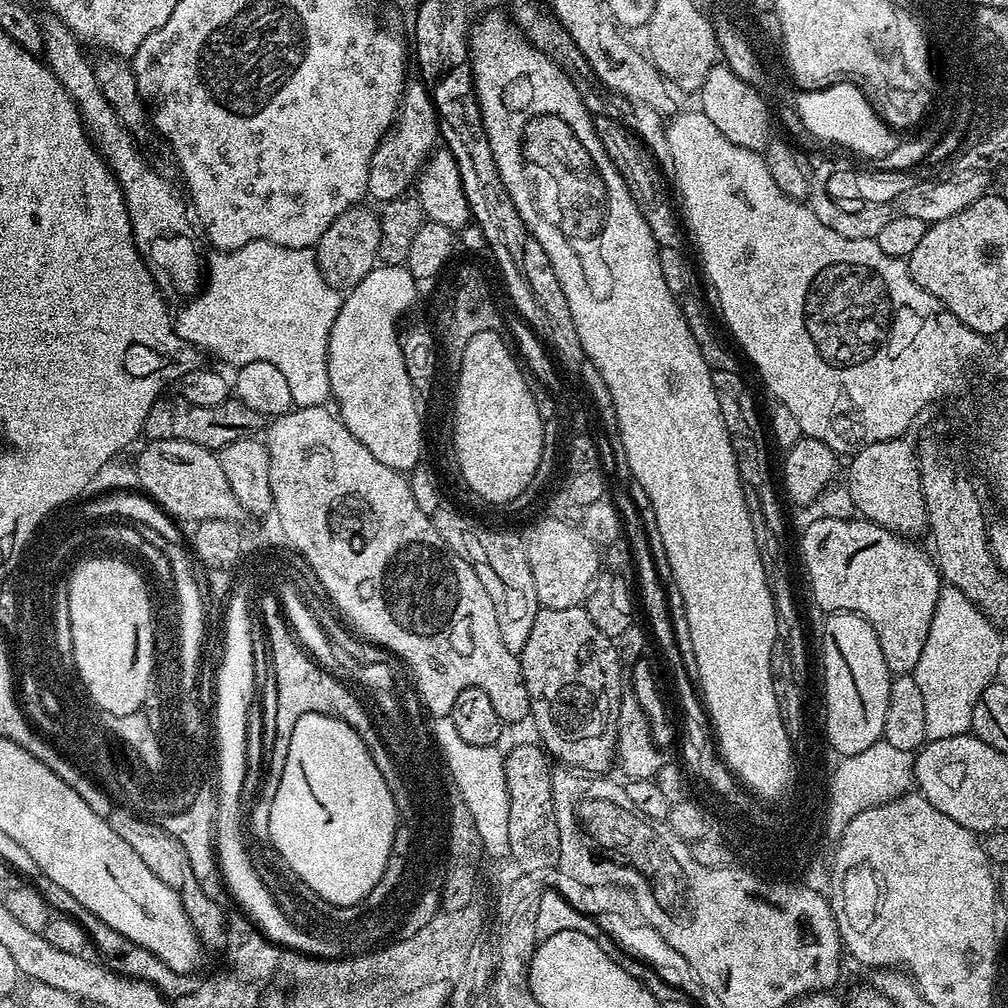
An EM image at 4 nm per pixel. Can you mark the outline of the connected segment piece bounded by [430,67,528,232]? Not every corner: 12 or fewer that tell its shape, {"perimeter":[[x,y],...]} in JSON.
{"perimeter":[[472,73],[431,89],[440,120],[462,138],[496,228],[528,232],[496,169]]}

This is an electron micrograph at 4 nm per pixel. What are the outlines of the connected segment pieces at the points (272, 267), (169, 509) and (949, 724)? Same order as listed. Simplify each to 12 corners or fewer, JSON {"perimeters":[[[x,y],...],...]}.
{"perimeters":[[[312,248],[207,257],[174,327],[224,364],[271,362],[329,399],[342,299]],[[153,440],[139,487],[177,521],[235,520],[213,449]],[[941,587],[914,673],[929,741],[971,729],[1002,641]]]}

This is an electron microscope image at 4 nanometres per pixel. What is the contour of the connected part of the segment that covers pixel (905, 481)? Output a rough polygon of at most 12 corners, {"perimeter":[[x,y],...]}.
{"perimeter":[[907,439],[867,444],[846,487],[871,524],[916,538],[928,523]]}

